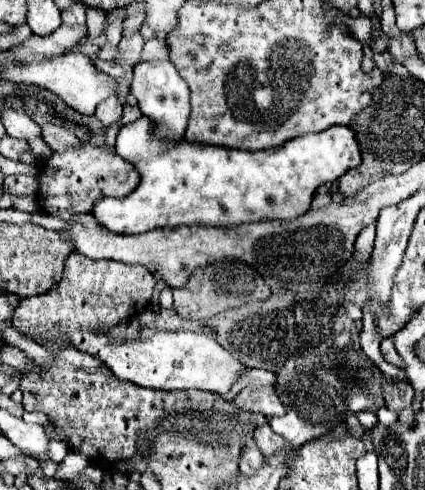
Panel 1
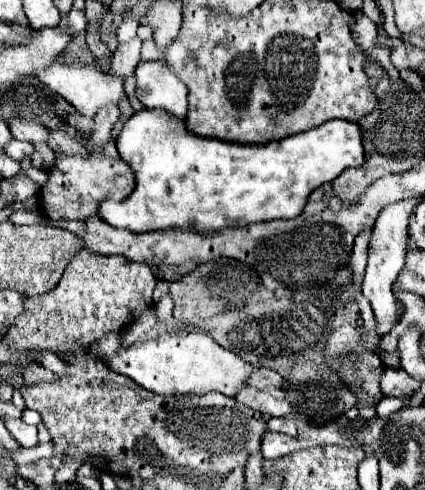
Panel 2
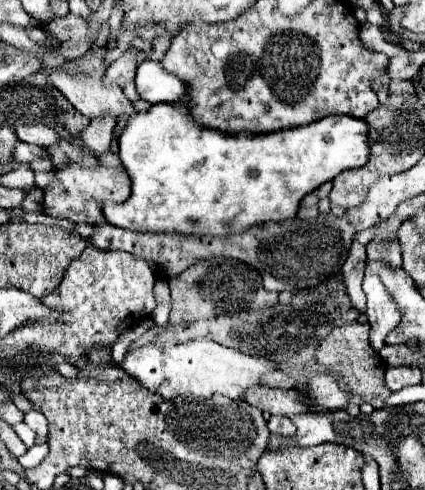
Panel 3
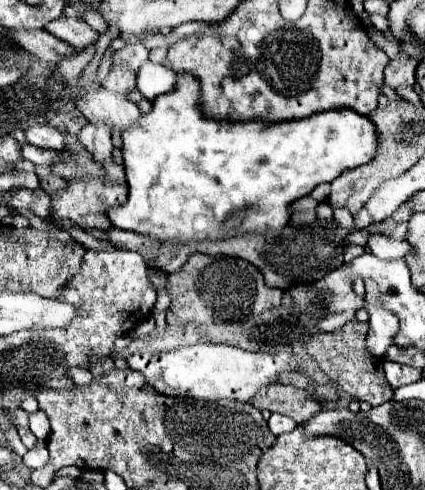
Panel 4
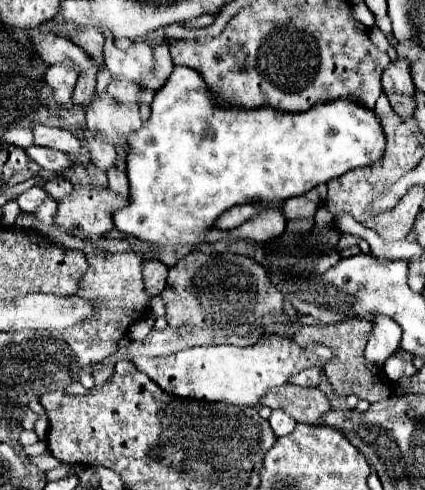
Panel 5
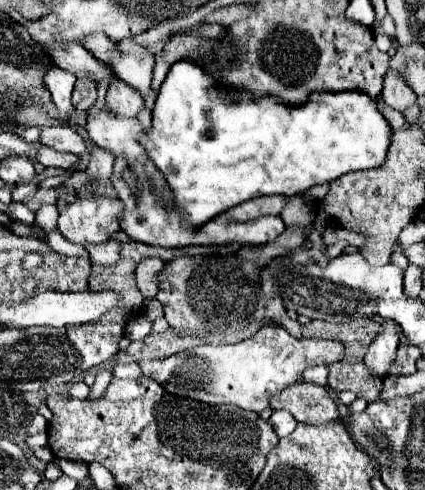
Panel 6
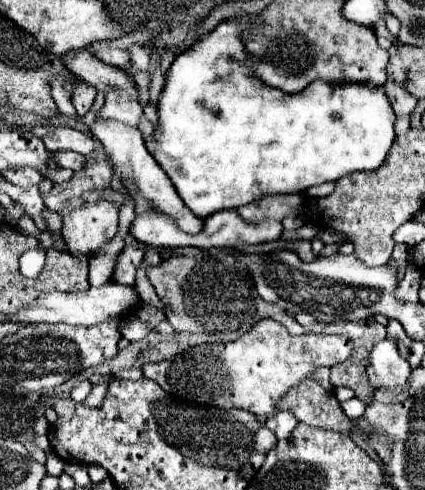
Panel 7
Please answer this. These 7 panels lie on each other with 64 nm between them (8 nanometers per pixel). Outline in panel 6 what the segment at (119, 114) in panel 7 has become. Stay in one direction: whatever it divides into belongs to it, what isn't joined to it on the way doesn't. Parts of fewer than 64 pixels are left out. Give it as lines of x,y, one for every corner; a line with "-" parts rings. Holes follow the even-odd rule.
116,80
110,84
108,88
108,96
106,96
106,106
110,106
112,112
116,114
124,114
124,116
136,116
140,110
140,92
132,90
132,86
-
130,102
136,102
134,108
130,108

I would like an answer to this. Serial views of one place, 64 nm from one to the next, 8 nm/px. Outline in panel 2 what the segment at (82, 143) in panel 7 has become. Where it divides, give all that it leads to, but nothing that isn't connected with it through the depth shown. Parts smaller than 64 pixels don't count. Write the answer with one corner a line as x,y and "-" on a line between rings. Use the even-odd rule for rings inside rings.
12,118
8,120
8,128
16,140
26,140
26,142
46,142
48,140
48,130
36,122

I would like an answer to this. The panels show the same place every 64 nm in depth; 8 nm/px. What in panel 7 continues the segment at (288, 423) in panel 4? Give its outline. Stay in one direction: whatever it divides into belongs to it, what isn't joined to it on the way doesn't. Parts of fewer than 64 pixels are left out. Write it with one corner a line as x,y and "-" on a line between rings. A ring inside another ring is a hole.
278,411
274,416
266,420
266,426
278,436
278,438
288,438
297,426
298,421
295,416
288,411

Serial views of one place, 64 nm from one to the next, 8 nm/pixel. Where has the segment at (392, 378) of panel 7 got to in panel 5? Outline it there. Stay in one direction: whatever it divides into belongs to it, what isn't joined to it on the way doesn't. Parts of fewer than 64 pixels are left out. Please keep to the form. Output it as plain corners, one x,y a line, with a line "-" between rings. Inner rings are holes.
376,314
372,322
374,322
374,328
368,336
368,346
366,346
364,356
370,362
382,366
386,362
386,358
390,358
392,352
398,348
402,330
390,316

